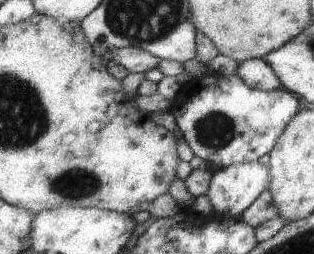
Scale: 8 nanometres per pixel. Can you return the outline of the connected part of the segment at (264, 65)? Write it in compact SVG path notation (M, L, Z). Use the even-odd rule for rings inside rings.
M252 58L239 64L238 73L255 88L274 91L284 87L276 68L266 58Z

